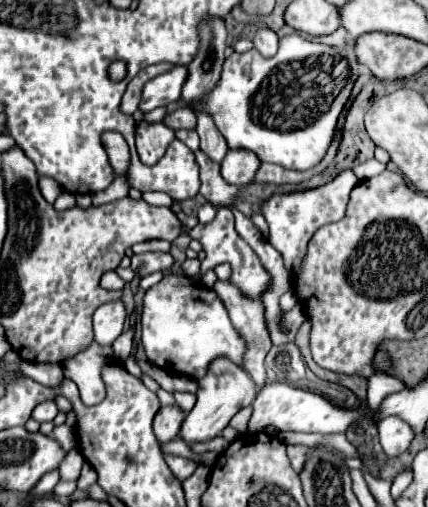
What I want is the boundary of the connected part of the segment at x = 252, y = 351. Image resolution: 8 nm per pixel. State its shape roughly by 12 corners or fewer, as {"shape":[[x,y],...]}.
{"shape":[[215,281],[233,327],[247,341],[245,369],[265,385],[269,353],[259,299],[231,281]]}

